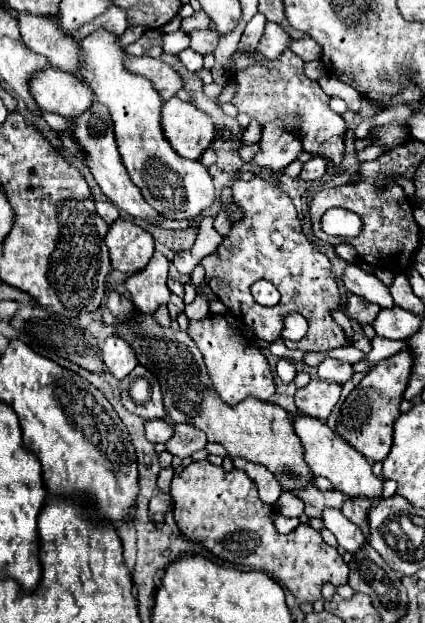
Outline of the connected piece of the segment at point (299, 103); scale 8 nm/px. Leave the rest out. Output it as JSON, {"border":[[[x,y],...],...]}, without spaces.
{"border":[[[285,50],[277,60],[269,62],[267,66],[249,66],[243,72],[235,74],[237,94],[231,100],[239,112],[249,114],[259,124],[267,124],[275,118],[283,120],[287,130],[297,130],[303,136],[303,150],[319,156],[335,156],[343,158],[345,154],[345,134],[347,126],[345,120],[329,108],[329,96],[321,90],[315,80],[309,80],[303,72],[303,60]]]}

